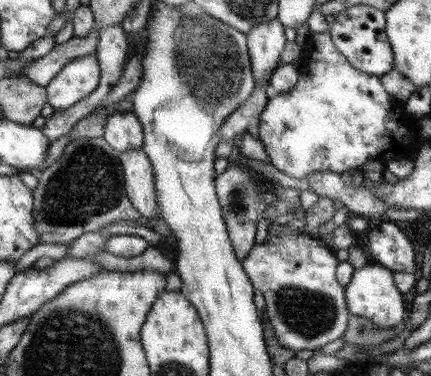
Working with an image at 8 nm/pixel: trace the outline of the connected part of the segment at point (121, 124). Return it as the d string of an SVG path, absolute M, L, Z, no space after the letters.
M131 111L116 112L107 117L103 133L105 142L118 153L130 148L142 149L142 142L145 137L140 121Z

